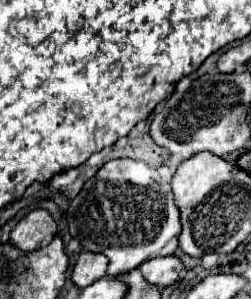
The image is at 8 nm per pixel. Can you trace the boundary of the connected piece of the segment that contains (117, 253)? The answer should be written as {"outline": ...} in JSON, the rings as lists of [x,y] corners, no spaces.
{"outline":[[[113,159],[107,161],[93,179],[83,185],[79,195],[69,203],[69,209],[65,213],[67,227],[71,237],[79,239],[81,247],[85,251],[103,253],[109,259],[107,275],[115,277],[119,273],[127,273],[131,269],[137,269],[143,261],[151,257],[165,257],[173,255],[179,241],[181,223],[177,219],[177,205],[173,201],[171,185],[159,177],[155,169],[151,169],[147,163],[133,161],[133,159]]]}

